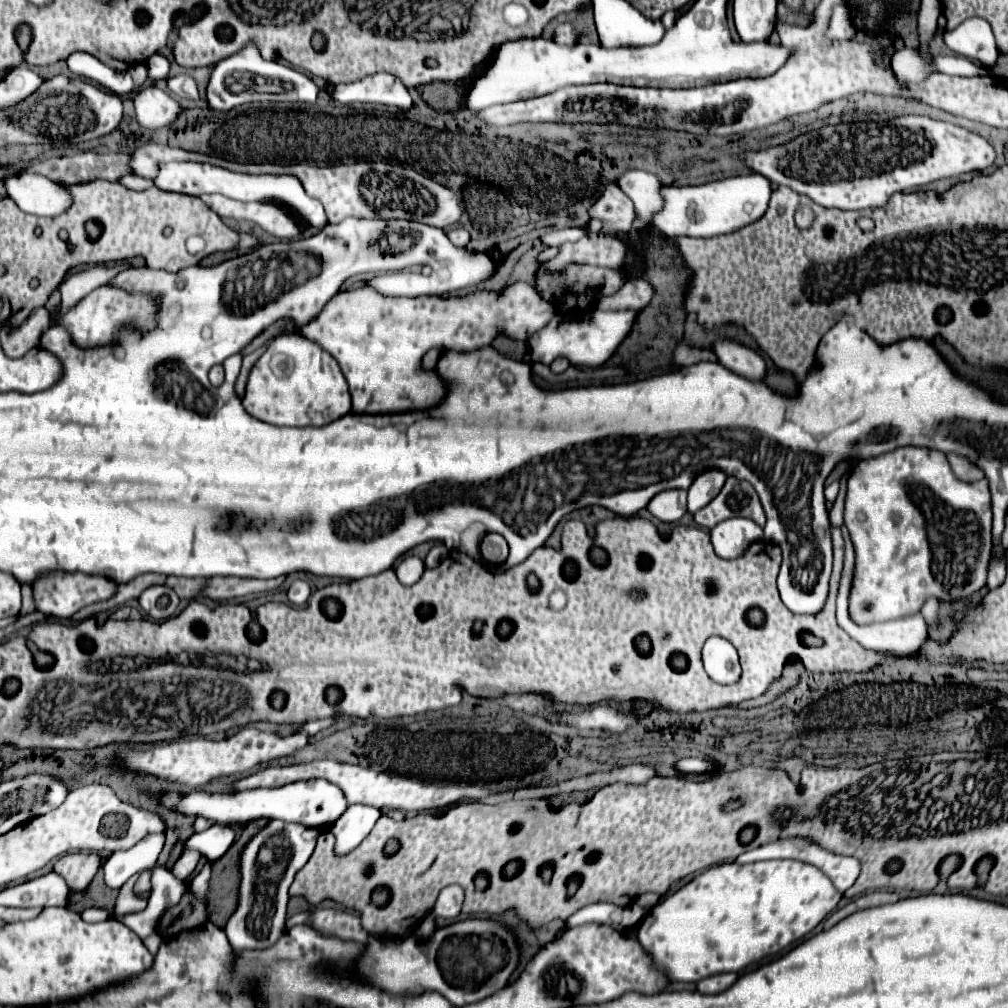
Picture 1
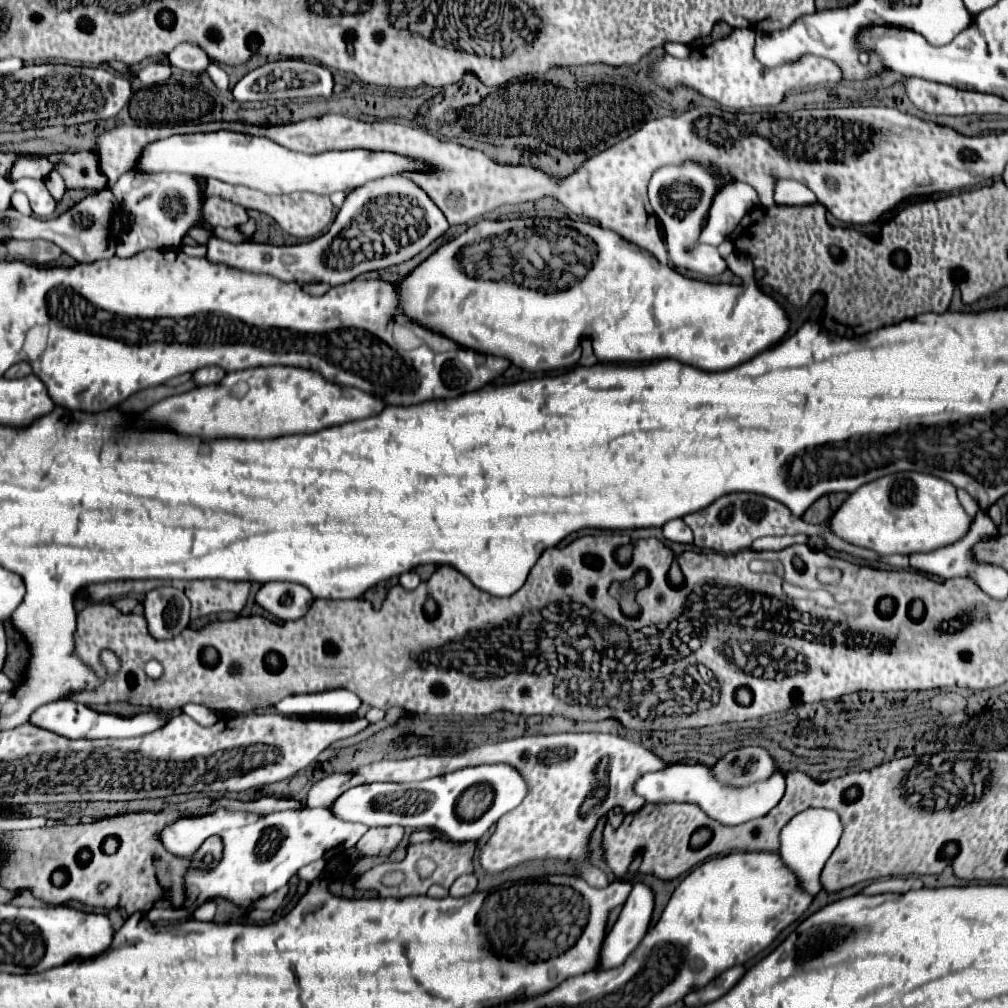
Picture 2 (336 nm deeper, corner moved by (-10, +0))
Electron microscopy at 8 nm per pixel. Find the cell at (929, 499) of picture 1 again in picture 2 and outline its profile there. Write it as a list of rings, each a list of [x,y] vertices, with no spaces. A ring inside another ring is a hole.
[[[926,473],[886,475],[862,485],[846,497],[830,519],[830,529],[846,543],[868,547],[880,555],[926,553],[958,541],[972,523],[956,499],[956,487]]]

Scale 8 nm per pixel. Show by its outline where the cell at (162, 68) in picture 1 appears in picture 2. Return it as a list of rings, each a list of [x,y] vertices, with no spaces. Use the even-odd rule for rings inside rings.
[[[194,43],[176,45],[172,49],[172,53],[168,55],[168,59],[174,67],[184,69],[184,71],[192,71],[192,73],[202,73],[210,65],[208,53],[200,45],[194,45]]]

